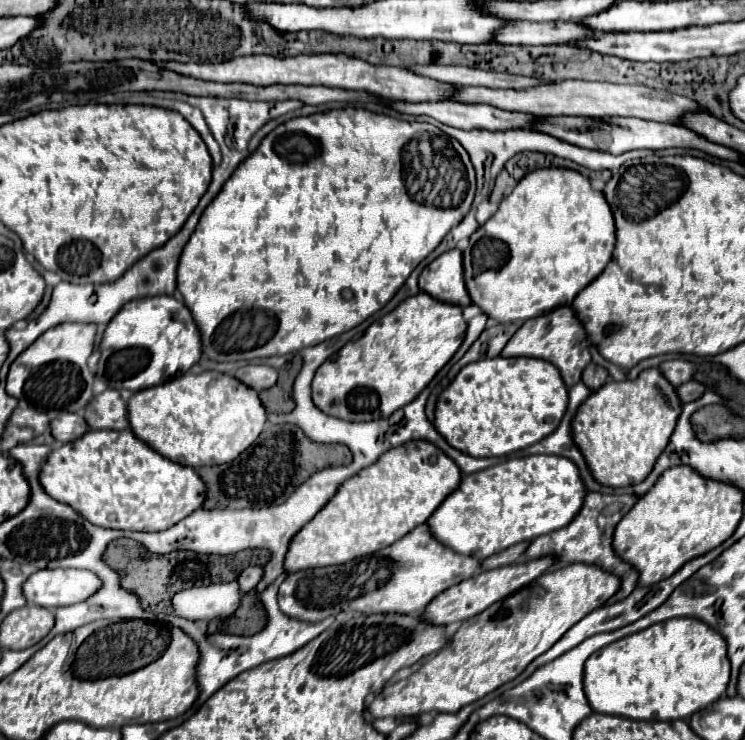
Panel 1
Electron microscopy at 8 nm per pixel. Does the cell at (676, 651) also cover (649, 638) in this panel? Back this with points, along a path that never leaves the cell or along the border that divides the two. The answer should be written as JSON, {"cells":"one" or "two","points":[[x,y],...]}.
{"cells":"one","points":[[665,655],[645,645]]}

